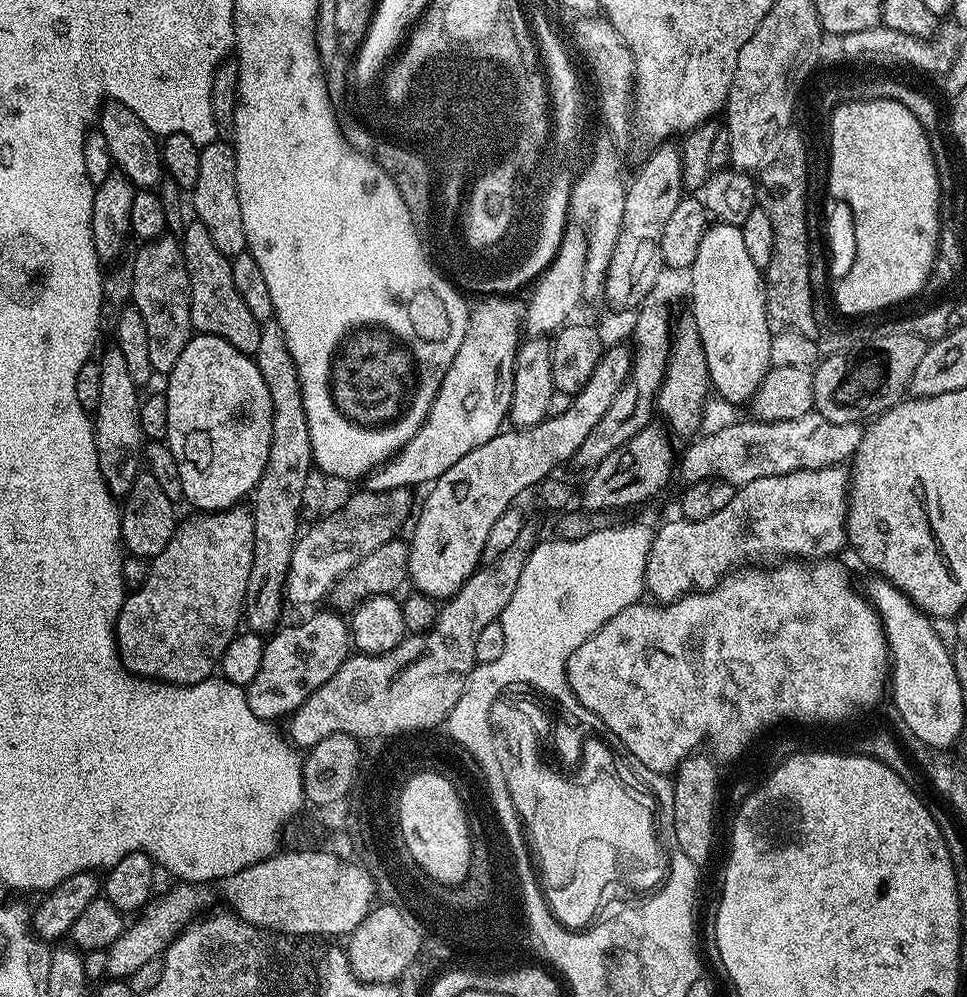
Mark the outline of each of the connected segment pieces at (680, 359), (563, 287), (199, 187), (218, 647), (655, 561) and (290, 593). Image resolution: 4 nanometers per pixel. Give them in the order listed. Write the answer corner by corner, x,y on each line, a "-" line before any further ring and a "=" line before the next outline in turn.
691,322
676,324
672,344
668,349
667,364
659,394
656,396
656,408
666,420
667,429
675,435
693,437
700,429
702,410
709,392
708,367
705,352
702,350
701,340
698,338
696,325
=
569,227
564,233
562,242
549,262
548,268
535,281
531,289
532,297
526,300
522,328
529,337
544,338
555,333
573,319
572,311
582,304
584,287
582,278
586,268
587,239
576,228
=
213,142
205,144
200,148
200,161
198,162
198,182
190,189
192,204
196,207
195,219
202,226
206,226
206,231
210,233
210,238
214,241
214,246
222,250
222,254
229,258
242,254
248,247
246,242
246,226
242,226
242,206
238,202
238,182
236,181
236,153
233,145
=
244,506
223,508
221,512
200,512
192,514
189,520
181,519
175,532
172,533
170,542
166,542
166,550
162,554
151,557
148,565
148,573
144,579
144,585
138,589
129,591
124,598
124,605
116,619
114,635
116,637
115,652
120,656
120,663
127,672
134,676
143,676
146,680
163,680
166,684
197,684
209,679
217,667
218,661
226,650
228,643
237,635
239,624
242,624
242,609
246,603
248,594
248,579
252,569
252,547
254,546
254,518
251,511
=
839,463
830,464
825,468
800,468
797,472
782,474
781,476
771,476
770,478
756,478
750,483
741,485
734,493
730,502
726,502
722,509
715,514
710,514
707,518
698,520
685,520
675,518
664,523
660,528
656,528
652,536
650,552
647,555
646,574
644,575
645,589
653,599
661,603
671,603
674,600
687,595
696,590
707,590
717,583
721,576
727,575
734,567
745,562
758,562
760,558
766,556
776,556
772,558
799,558
805,562
832,558
837,555
836,551
840,547
845,547
848,538
848,481
850,472
847,467
=
389,487
389,492
357,491
340,511
315,521
308,533
297,539
292,550
288,575
284,577
287,599
300,604
316,604
324,595
333,591
340,577
356,565
360,551
372,551
382,543
388,543
397,535
400,523
408,516
409,489

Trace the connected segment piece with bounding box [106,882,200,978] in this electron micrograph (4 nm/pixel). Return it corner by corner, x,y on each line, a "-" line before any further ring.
188,882
173,883
169,892
164,892
144,905
142,911
135,917
136,920
125,927
124,932
112,945
106,949
108,953
107,975
112,978
129,978
136,970
141,969
150,959
159,957
164,949
184,931
189,923
192,911
196,908
200,896
195,892
193,885

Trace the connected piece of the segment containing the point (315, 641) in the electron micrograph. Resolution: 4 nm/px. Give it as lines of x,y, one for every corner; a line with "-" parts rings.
335,611
332,612
316,612
309,620
304,620
293,628
281,627
271,637
273,640
267,641
257,676
246,684
246,702
253,716
265,722
276,722
279,716
287,717
296,711
296,707
311,692
318,690
322,682
330,679
338,670
338,666
342,666
342,662
348,659
349,621
345,617
343,620
342,617
335,616
340,615

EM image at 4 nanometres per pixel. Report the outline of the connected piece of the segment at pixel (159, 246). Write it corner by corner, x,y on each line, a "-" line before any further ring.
165,234
157,240
149,240
144,248
133,259
133,294
131,303
142,314
142,322
146,326
146,338
150,338
150,366
153,373
167,374
174,370
174,362
186,350
189,340
194,335
190,318
190,278
186,270
184,252
180,248
180,240
175,235

